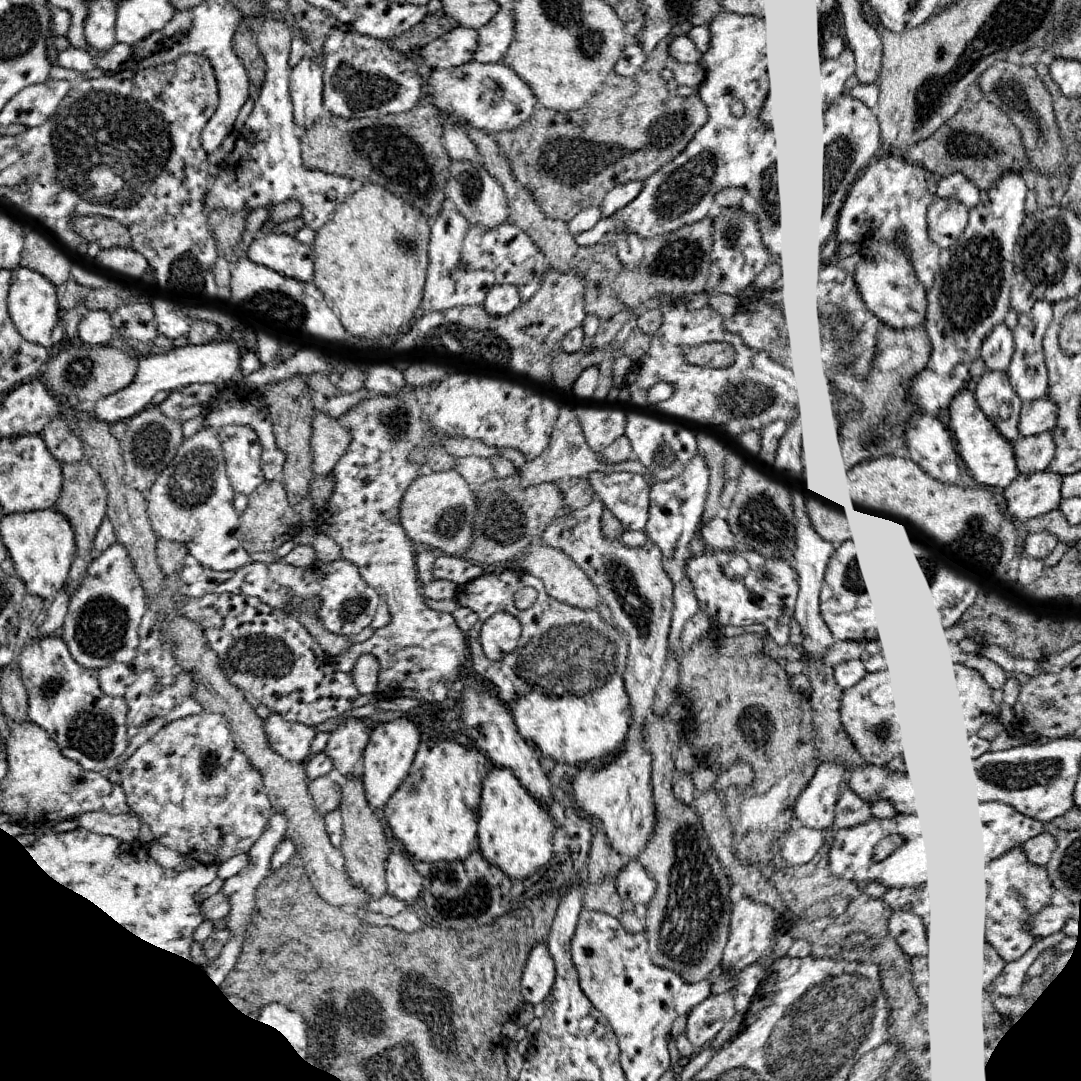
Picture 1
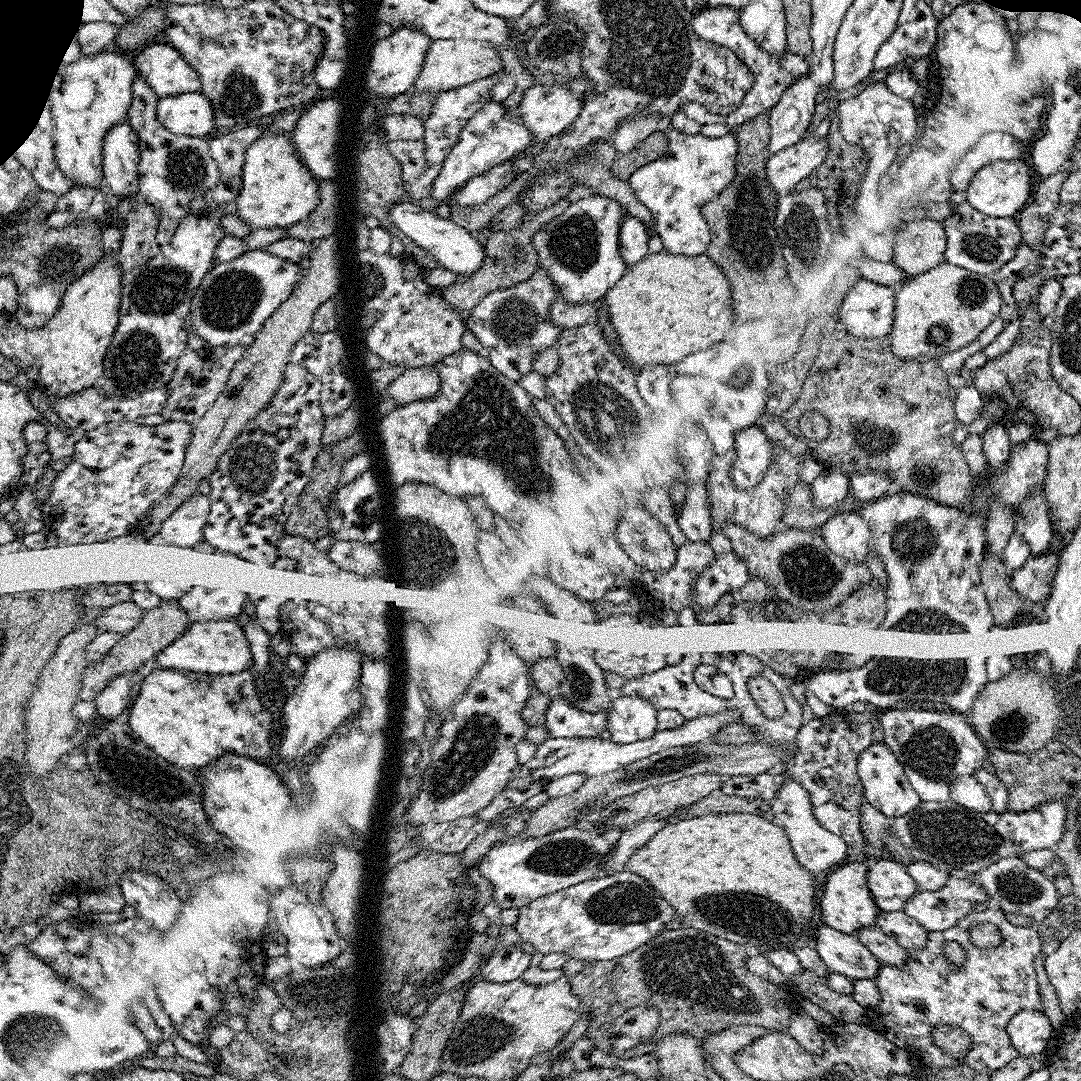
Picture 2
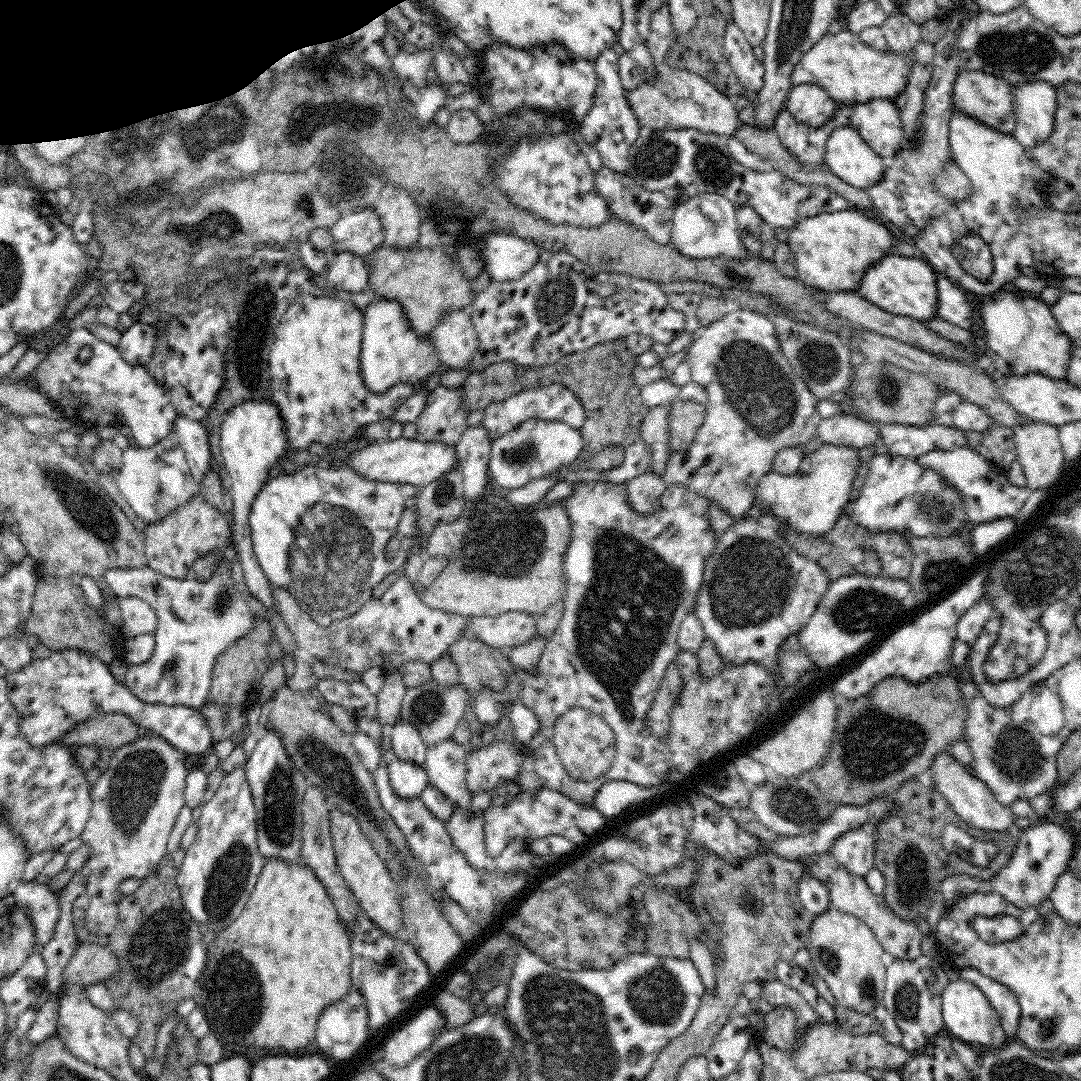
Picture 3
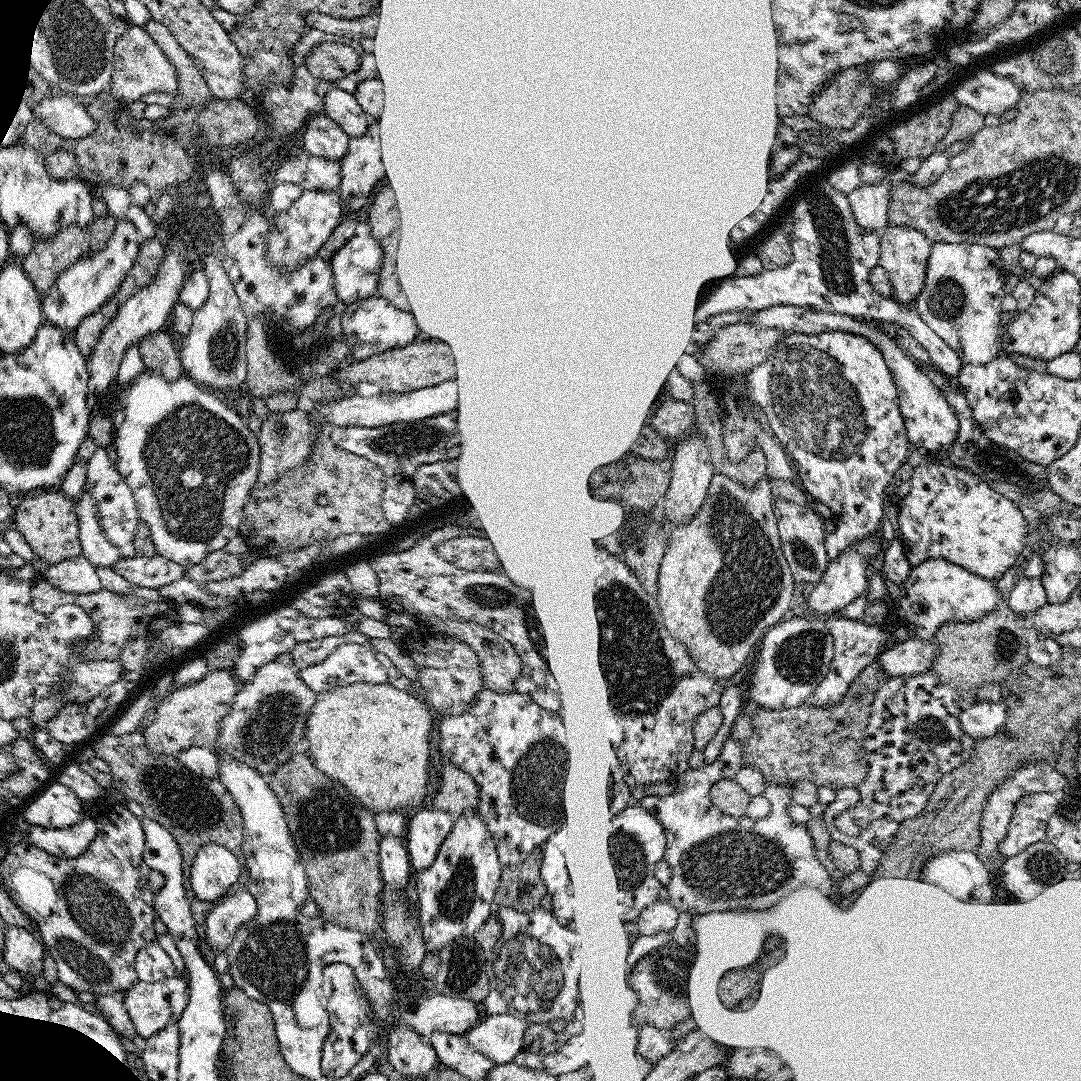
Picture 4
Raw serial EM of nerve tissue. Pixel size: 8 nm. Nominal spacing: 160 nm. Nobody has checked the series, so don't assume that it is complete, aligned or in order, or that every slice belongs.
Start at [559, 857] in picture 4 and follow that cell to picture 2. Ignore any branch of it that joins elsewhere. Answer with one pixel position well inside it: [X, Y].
[458, 251]

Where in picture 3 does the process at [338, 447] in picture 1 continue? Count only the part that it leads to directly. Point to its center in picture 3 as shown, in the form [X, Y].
[645, 492]

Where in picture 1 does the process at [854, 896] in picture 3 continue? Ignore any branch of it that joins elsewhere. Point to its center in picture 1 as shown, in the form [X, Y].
[467, 2]

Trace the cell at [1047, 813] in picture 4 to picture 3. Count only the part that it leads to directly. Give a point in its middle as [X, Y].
[648, 211]

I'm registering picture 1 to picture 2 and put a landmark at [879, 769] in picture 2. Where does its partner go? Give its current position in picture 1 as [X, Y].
[878, 297]

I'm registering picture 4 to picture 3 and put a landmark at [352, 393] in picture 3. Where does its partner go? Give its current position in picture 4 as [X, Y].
[943, 541]

